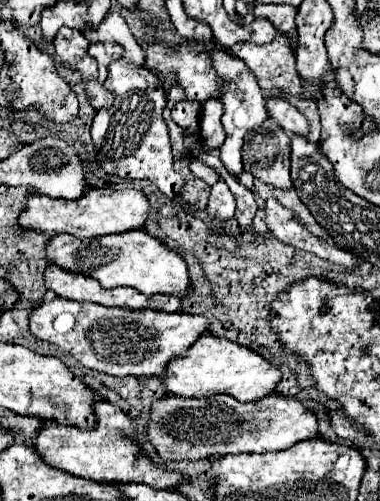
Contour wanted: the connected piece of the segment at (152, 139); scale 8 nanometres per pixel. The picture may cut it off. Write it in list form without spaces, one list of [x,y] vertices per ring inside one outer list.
[[[118,59],[110,65],[104,87],[114,95],[114,105],[110,109],[100,109],[90,127],[90,135],[98,151],[98,167],[110,175],[152,181],[170,201],[174,201],[184,187],[184,179],[172,167],[170,135],[162,117],[166,107],[162,81],[146,67],[136,67],[126,59]]]

